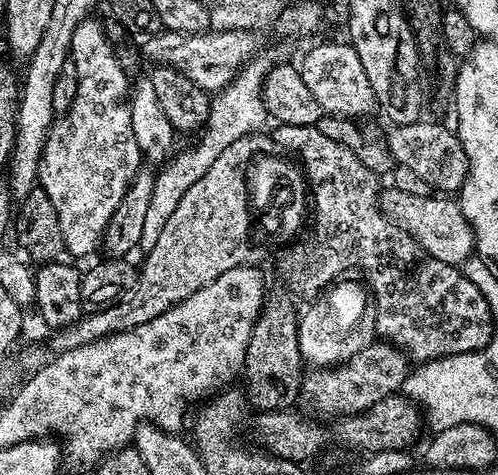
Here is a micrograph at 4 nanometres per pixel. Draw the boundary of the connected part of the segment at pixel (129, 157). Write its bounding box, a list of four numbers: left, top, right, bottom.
[38,18,144,258]

